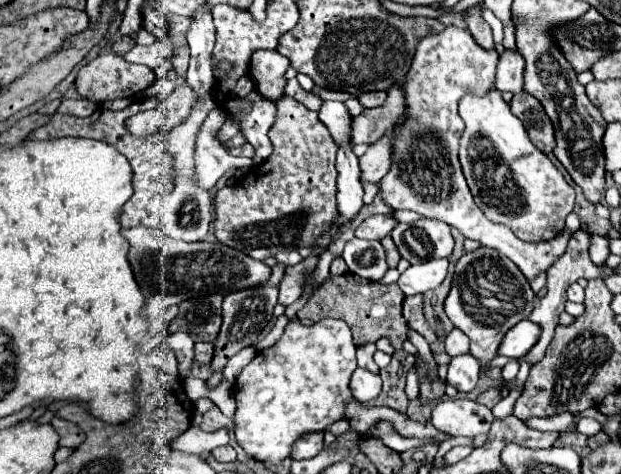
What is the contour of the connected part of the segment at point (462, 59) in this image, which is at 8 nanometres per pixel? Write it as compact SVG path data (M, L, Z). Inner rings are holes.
M447 25L441 33L427 35L417 43L411 71L407 73L407 81L403 85L407 97L405 115L409 119L399 129L393 149L393 167L381 179L379 191L391 209L411 209L427 219L445 221L447 225L457 227L467 239L475 239L481 245L493 247L501 255L511 257L523 275L533 279L539 271L547 271L549 265L563 255L571 233L561 231L551 241L527 243L517 239L511 229L507 231L507 227L491 223L483 211L475 207L457 159L459 135L463 133L457 101L469 91L481 95L493 87L497 57L495 49L483 49L467 29L455 25Z

